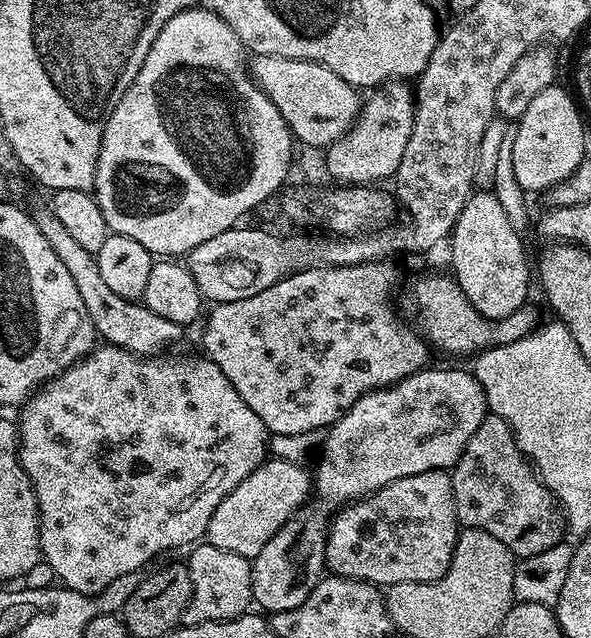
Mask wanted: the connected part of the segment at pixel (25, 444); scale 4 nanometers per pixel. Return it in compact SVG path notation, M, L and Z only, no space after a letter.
M110 345L96 346L89 354L83 356L74 367L68 367L62 371L56 379L51 379L48 383L44 383L42 388L36 390L32 398L18 408L17 426L19 429L19 460L25 469L25 473L29 477L29 481L35 490L37 497L37 505L39 506L39 539L42 558L51 566L51 571L56 575L58 582L66 587L68 592L76 595L99 595L107 585L112 584L117 577L123 577L134 571L142 572L146 563L154 561L158 555L166 553L170 547L183 547L195 545L206 536L207 526L209 525L209 517L213 517L213 509L222 499L225 498L233 489L237 489L237 485L241 485L241 481L245 481L245 477L249 477L249 473L253 473L253 469L257 469L263 464L263 460L269 455L269 432L267 427L261 421L261 417L257 417L257 413L253 413L253 409L249 409L249 405L245 405L245 401L241 401L241 393L237 393L237 389L233 389L233 385L229 385L229 377L225 377L225 373L221 373L221 369L217 369L217 365L212 359L199 355L171 355L175 353L163 353L158 357L144 357L135 355L131 351L126 351L121 347L113 347Z

